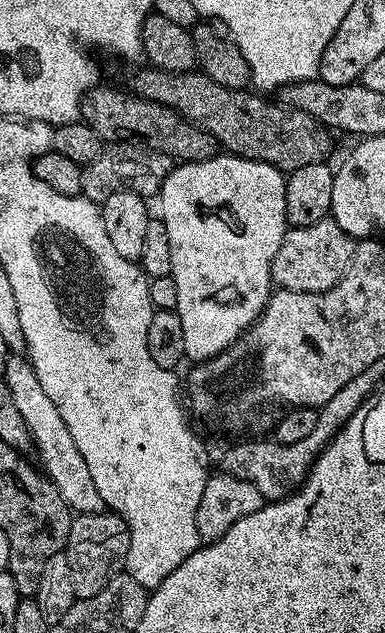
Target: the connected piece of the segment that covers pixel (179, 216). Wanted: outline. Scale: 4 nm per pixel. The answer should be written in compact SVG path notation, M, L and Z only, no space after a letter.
M219 154L211 160L192 160L174 166L164 178L160 218L168 230L172 246L172 270L176 282L176 302L180 326L184 326L185 359L211 360L250 329L272 291L272 258L288 227L286 222L286 176L278 168L259 160Z

